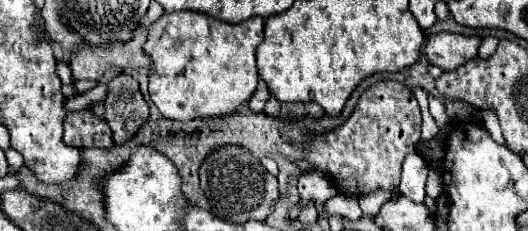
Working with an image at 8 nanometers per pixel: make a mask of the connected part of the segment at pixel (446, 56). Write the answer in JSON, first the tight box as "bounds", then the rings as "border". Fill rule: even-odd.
{"bounds":[424,32,482,72],"border":[[[440,32],[440,34],[434,34],[428,38],[424,52],[434,66],[440,66],[444,72],[448,72],[448,70],[454,70],[454,68],[462,66],[464,62],[476,58],[480,40],[482,38],[478,38],[478,36]]]}

